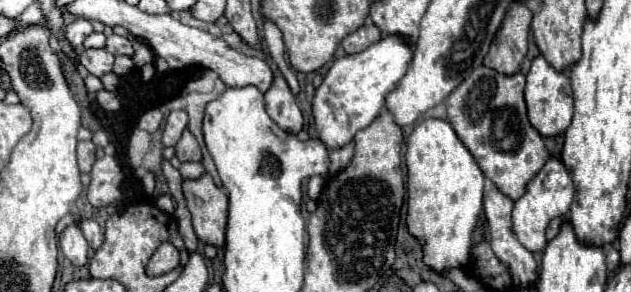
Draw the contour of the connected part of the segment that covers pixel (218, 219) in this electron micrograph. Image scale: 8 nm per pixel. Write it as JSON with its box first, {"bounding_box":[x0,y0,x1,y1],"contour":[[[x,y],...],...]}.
{"bounding_box":[184,173,228,247],"contour":[[[204,173],[198,181],[184,181],[184,197],[192,215],[192,225],[202,243],[224,247],[228,195],[216,187],[212,177]]]}

